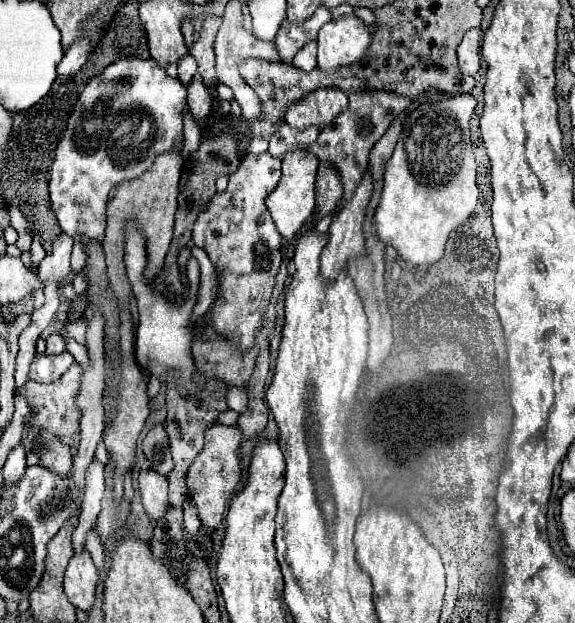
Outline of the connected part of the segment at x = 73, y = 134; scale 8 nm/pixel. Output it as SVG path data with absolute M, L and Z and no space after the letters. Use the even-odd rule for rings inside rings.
M119 60L107 66L99 76L89 80L85 90L81 92L75 112L69 118L67 130L55 150L55 162L51 168L49 180L49 196L51 208L59 220L59 226L65 234L75 240L71 254L71 268L79 272L85 266L83 246L89 240L103 240L105 232L105 206L109 190L125 180L133 180L145 170L151 168L157 154L163 150L175 148L183 140L183 108L185 108L187 88L177 80L167 76L165 68L157 66L153 60ZM101 118L101 128L97 132L89 132L85 128L87 120Z

